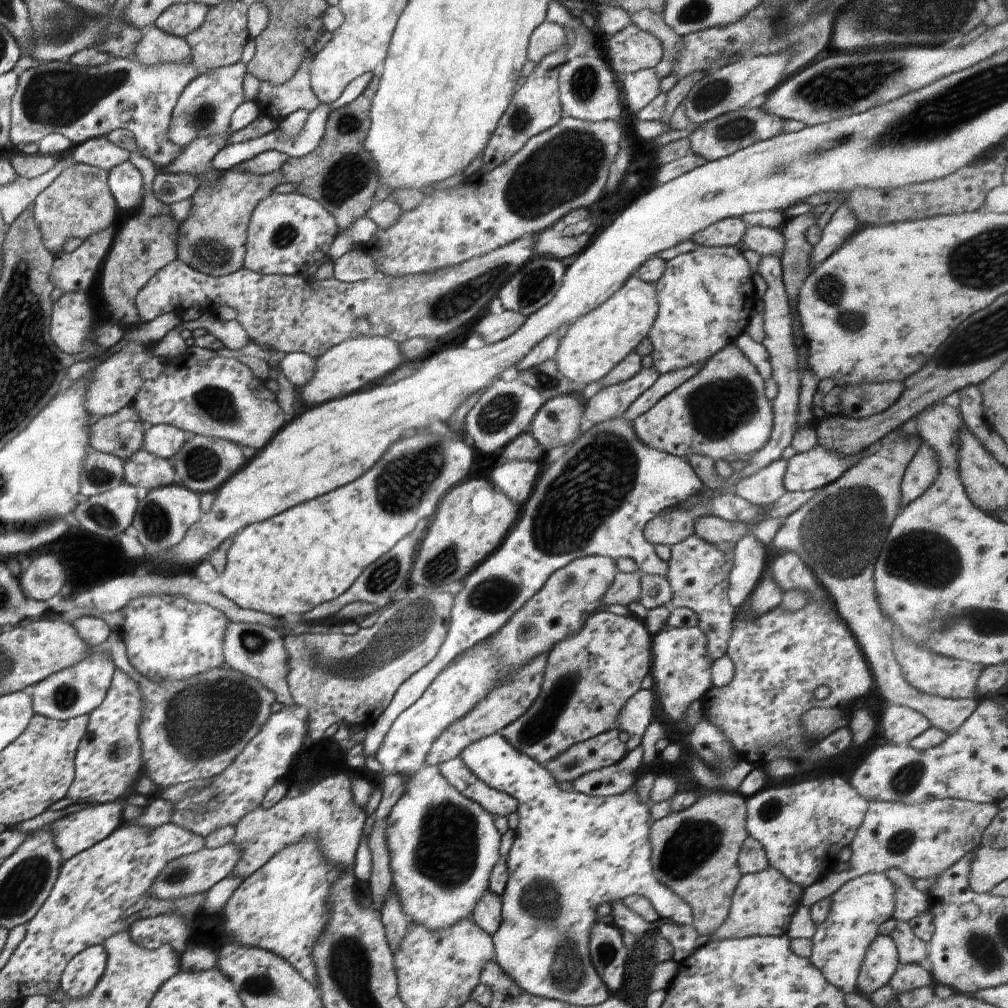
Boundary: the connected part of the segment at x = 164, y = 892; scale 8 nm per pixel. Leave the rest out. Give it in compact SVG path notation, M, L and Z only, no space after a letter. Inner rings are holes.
M225 844L218 848L204 847L198 852L180 856L169 862L160 872L158 880L154 880L150 890L160 900L182 900L212 888L216 882L226 878L236 868L238 862L240 862L240 846L236 844Z

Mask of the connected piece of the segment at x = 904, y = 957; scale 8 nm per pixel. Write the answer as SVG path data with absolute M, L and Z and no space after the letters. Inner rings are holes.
M895 919L895 929L889 937L897 948L899 962L901 964L921 964L926 956L926 943L914 936L908 922L900 922Z

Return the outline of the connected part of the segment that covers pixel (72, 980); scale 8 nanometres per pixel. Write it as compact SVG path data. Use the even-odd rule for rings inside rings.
M103 945L82 951L65 968L60 980L61 991L68 994L72 1000L90 996L90 992L104 974L106 957Z

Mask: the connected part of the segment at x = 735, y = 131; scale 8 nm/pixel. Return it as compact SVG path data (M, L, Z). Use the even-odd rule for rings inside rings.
M765 94L756 96L744 108L732 110L732 112L724 114L724 116L702 123L702 126L698 125L698 128L688 137L688 140L690 140L690 152L698 154L698 156L704 156L708 161L714 161L730 156L737 150L746 148L758 141L778 136L778 134L782 133L785 119L764 112L764 108L761 108L761 106L764 106L764 102L768 100L767 96Z

